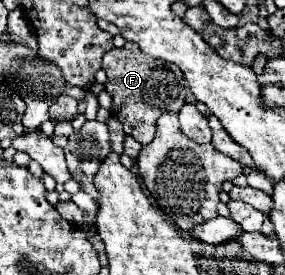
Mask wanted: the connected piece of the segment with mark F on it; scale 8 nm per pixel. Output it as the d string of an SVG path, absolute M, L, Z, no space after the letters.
M125 43L121 49L111 49L103 57L103 71L107 73L105 89L113 97L111 113L125 127L125 133L147 145L155 135L155 121L163 113L177 113L185 105L187 81L183 73L167 61L153 59L143 53L135 43Z

